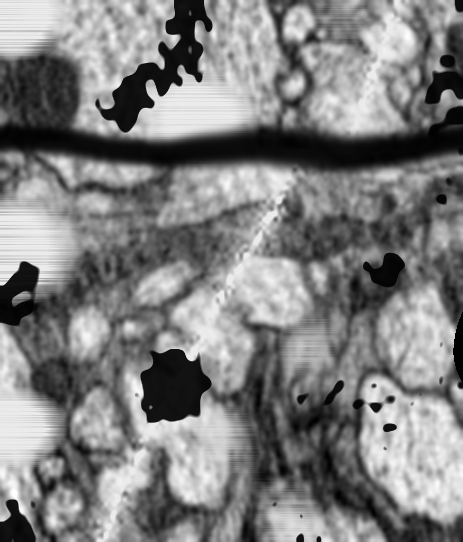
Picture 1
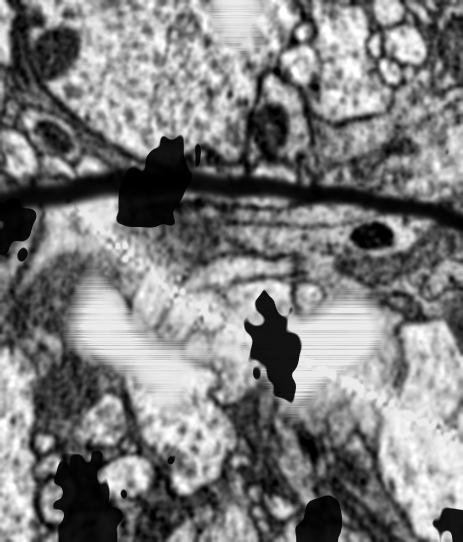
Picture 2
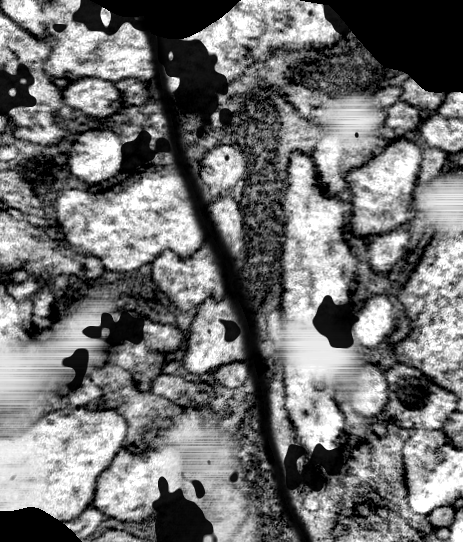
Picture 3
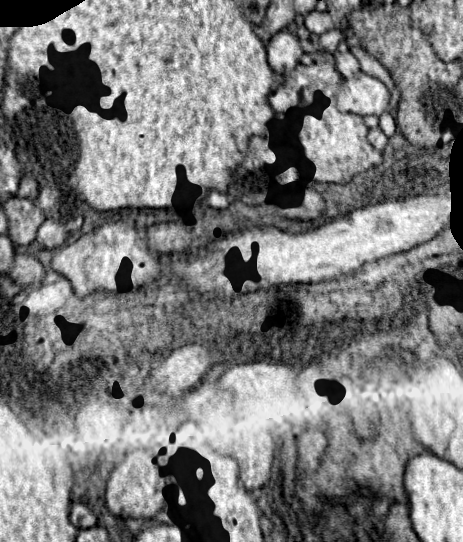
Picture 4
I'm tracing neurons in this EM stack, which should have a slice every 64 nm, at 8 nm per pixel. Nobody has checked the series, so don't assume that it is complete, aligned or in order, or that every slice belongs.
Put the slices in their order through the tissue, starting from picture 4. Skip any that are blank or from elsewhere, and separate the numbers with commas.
4, 1, 3, 2

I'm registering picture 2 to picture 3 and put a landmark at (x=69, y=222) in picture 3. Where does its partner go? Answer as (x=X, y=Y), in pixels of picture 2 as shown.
(x=201, y=484)

